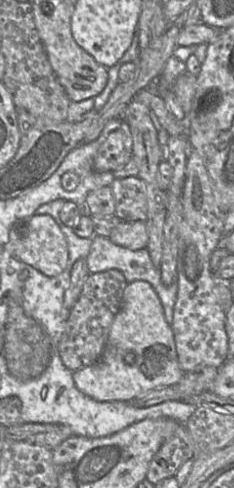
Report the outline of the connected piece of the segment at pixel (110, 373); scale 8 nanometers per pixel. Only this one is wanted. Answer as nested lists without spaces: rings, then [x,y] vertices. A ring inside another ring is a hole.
[[[132,281],[124,290],[122,305],[111,325],[102,356],[96,363],[73,372],[73,380],[79,391],[96,401],[132,401],[152,390],[179,382],[184,373],[179,365],[174,333],[166,321],[158,293],[147,281]],[[130,353],[134,355],[132,364],[125,362]]]

